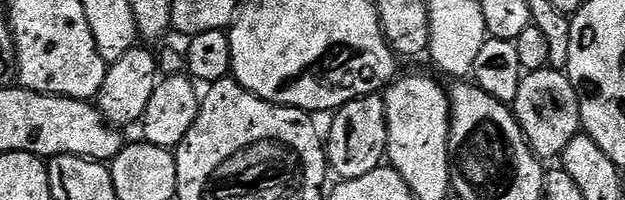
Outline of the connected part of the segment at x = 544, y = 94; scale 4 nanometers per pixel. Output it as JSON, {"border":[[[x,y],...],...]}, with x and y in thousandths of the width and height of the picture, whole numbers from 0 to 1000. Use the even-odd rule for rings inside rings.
{"border":[[[869,335],[853,365],[840,360],[832,395],[822,560],[835,655],[845,685],[851,760],[866,795],[894,790],[906,715],[918,695],[931,645],[928,620],[928,480],[922,465],[907,360]]]}

